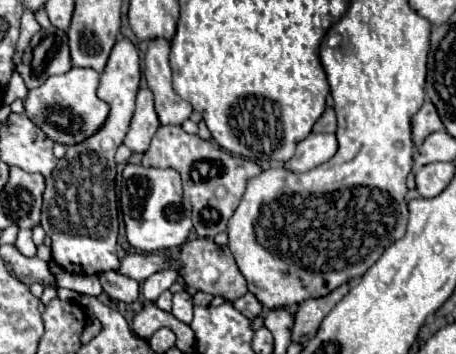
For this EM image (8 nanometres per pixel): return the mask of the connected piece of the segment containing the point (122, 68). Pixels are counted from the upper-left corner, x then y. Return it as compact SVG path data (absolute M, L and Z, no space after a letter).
M119 38L111 50L107 68L101 74L97 88L97 96L109 104L109 116L105 124L87 140L67 146L67 154L57 160L57 168L51 172L51 176L47 176L41 226L53 240L53 260L67 272L99 274L119 268L115 242L105 240L117 240L119 216L115 196L115 150L123 142L131 124L139 80L141 70L137 48L127 38Z

